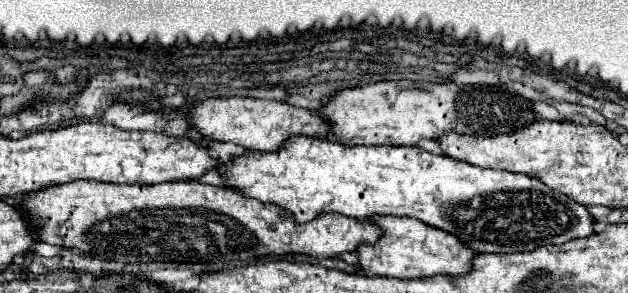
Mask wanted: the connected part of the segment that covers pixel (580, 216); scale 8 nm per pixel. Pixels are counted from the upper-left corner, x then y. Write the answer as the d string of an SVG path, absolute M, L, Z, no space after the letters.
M293 137L285 143L283 149L279 151L273 151L273 153L261 153L261 151L249 151L247 155L243 157L233 157L233 167L229 169L223 169L223 175L227 179L227 187L237 187L243 195L247 197L253 197L253 199L259 199L263 203L275 203L275 205L281 205L283 209L287 209L289 213L293 213L293 219L297 223L305 223L309 219L315 219L317 215L323 215L323 213L339 213L339 215L345 215L345 217L353 217L353 219L371 219L373 215L397 215L397 217L413 217L413 219L419 219L427 225L433 225L433 227L439 227L439 229L445 229L453 235L457 235L459 241L463 241L465 245L469 245L471 249L475 249L475 253L517 253L517 251L531 251L535 247L541 247L541 245L561 245L561 243L567 243L571 239L577 239L577 237L589 237L593 235L593 225L595 225L595 219L593 215L589 213L587 207L579 205L577 201L569 199L567 195L563 193L557 193L557 191L551 191L541 179L535 179L535 177L529 177L529 175L523 175L523 173L509 173L509 171L497 171L497 169L483 169L483 167L477 167L477 165L471 165L471 163L463 163L463 161L455 161L451 157L441 157L441 155L431 155L419 147L391 147L391 145L343 145L343 143L337 143L337 141L329 141L329 139L311 139L311 137Z

